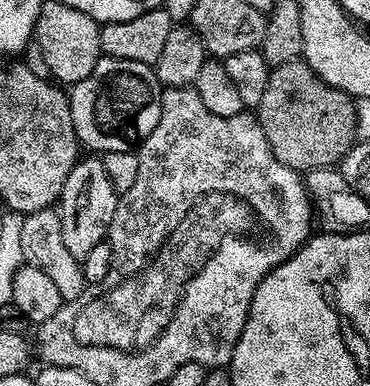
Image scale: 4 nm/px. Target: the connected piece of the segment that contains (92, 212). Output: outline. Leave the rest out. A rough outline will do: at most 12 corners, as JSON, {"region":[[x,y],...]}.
{"region":[[103,158],[62,185],[62,241],[81,261],[107,240],[118,192]]}

